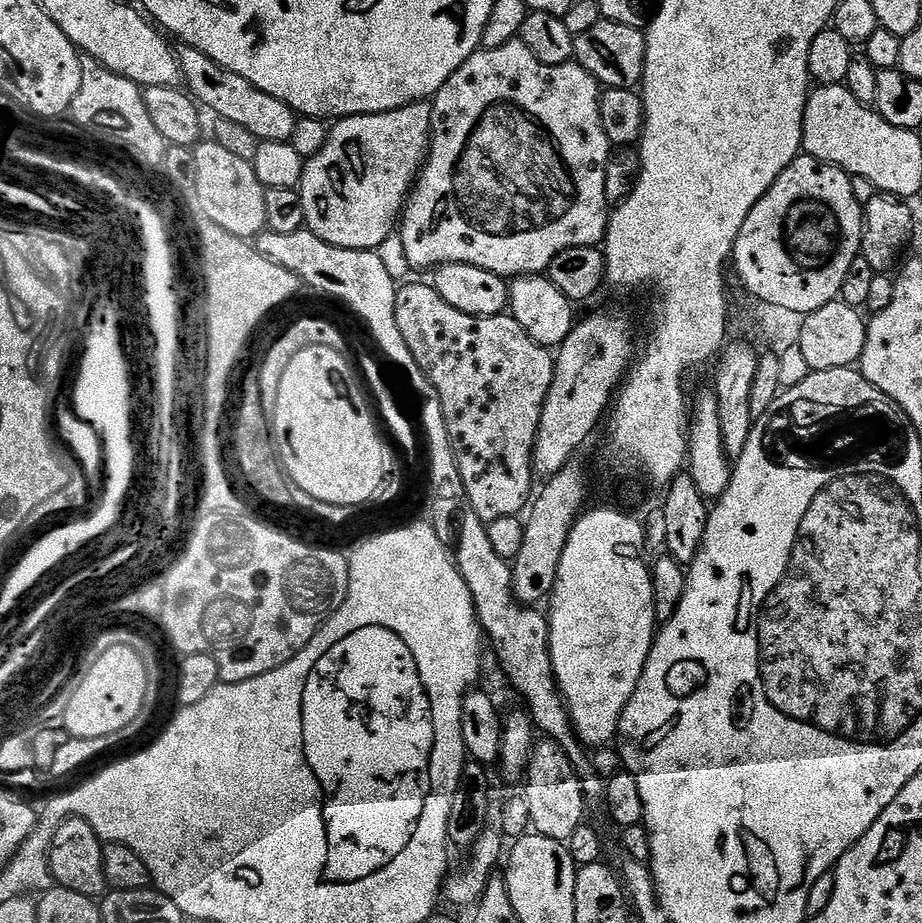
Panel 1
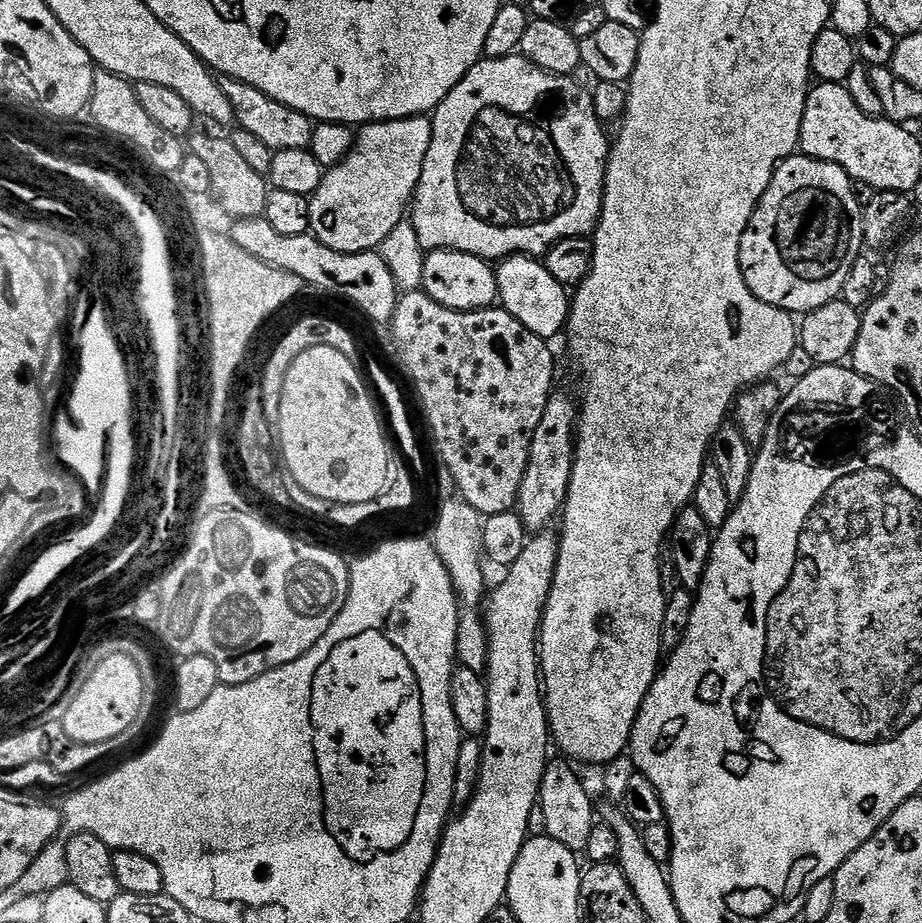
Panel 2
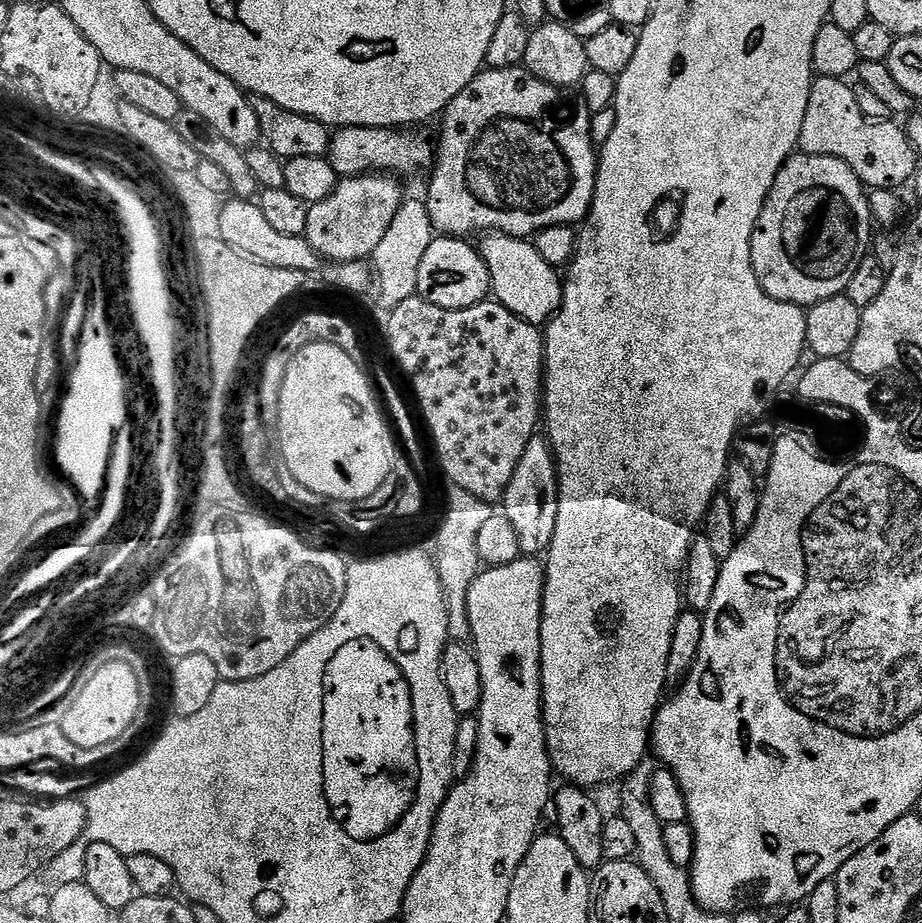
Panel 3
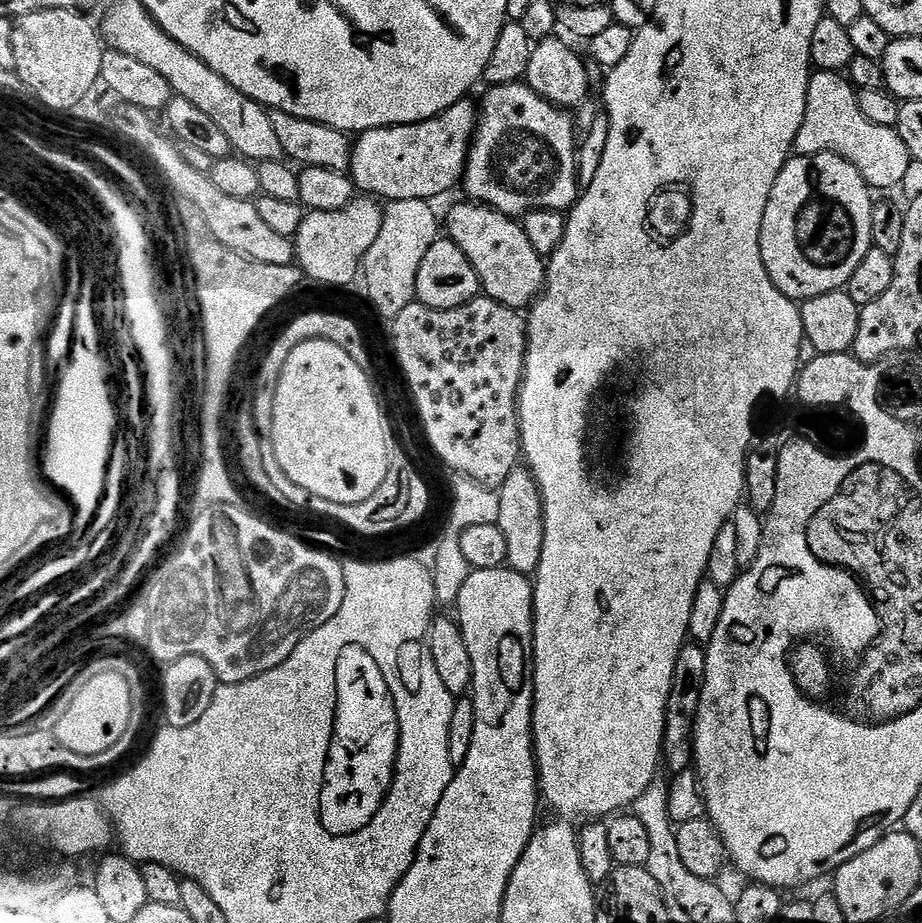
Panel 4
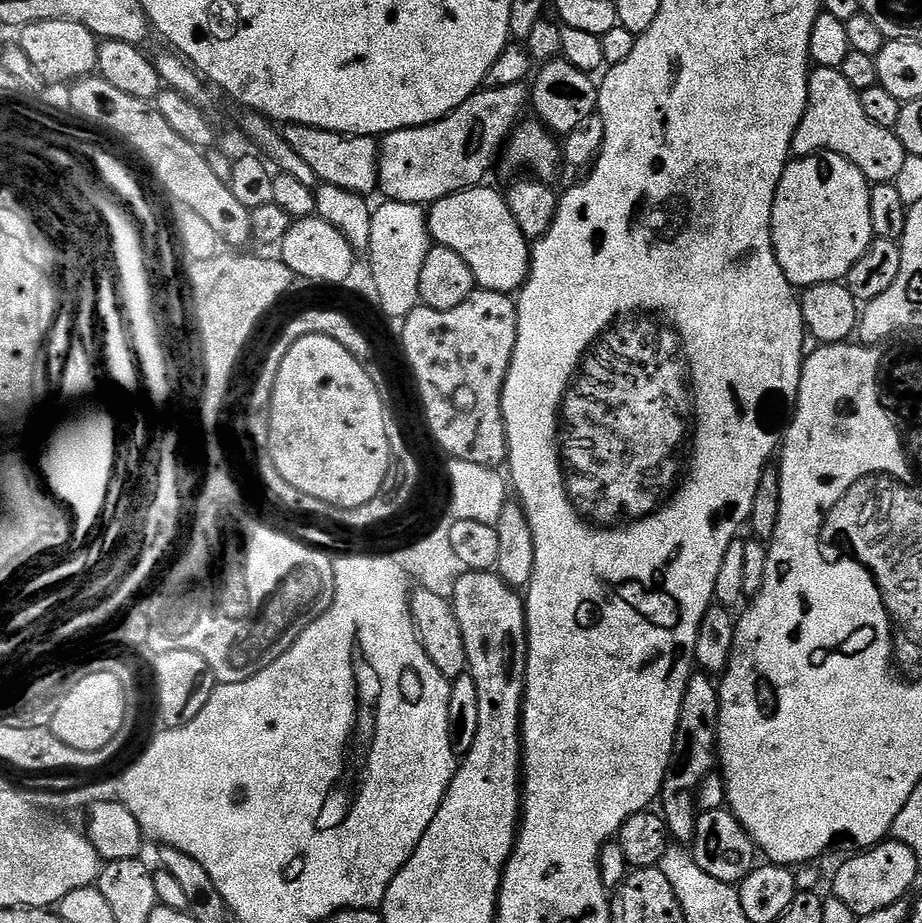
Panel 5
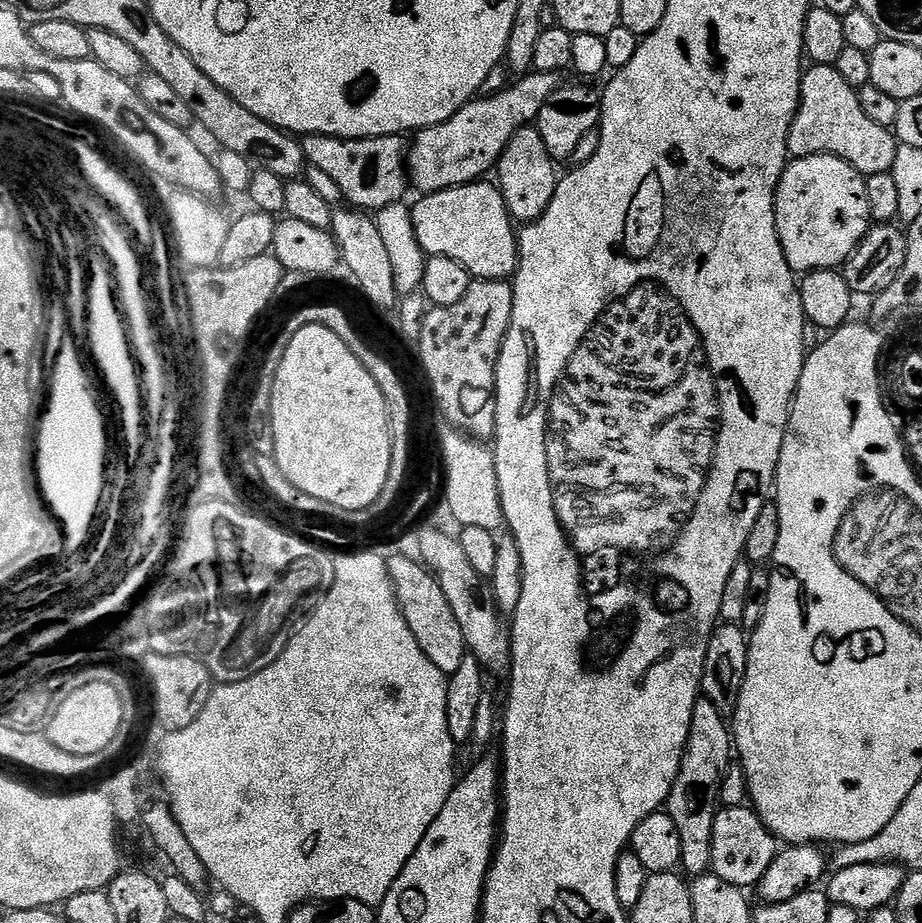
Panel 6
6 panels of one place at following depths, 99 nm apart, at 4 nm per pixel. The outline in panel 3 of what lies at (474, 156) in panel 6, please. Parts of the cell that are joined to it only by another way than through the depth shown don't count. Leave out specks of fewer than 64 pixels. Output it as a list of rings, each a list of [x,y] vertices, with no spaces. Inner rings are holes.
[[[344,126],[328,141],[327,159],[334,166],[337,177],[351,178],[369,174],[391,174],[396,178],[412,176],[415,172],[431,169],[434,164],[434,144],[416,130],[397,130],[392,126],[383,128],[357,128]]]

